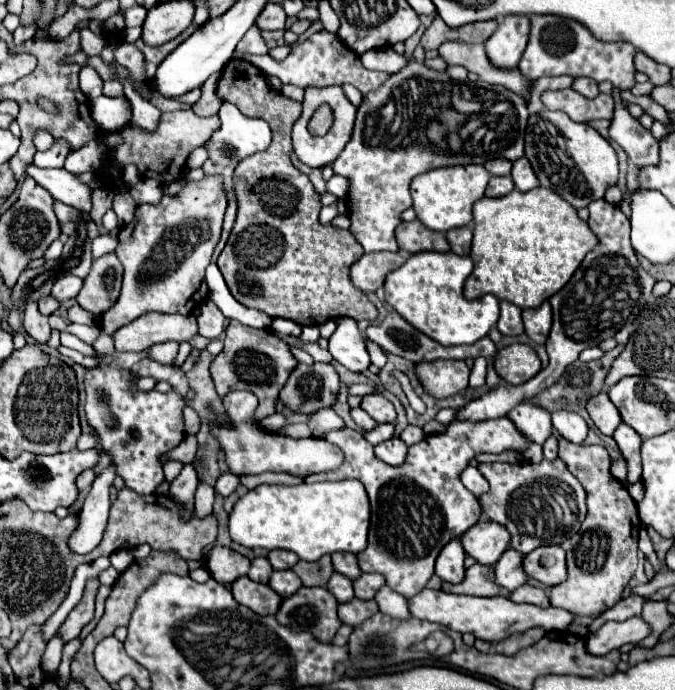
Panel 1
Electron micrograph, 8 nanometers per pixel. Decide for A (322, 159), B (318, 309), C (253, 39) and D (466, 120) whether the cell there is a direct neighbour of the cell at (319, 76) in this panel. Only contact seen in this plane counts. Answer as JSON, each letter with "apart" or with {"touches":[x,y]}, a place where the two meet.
{"A":{"touches":[323,87]},"B":{"touches":[251,65]},"C":{"touches":[251,54]},"D":{"touches":[378,87]}}

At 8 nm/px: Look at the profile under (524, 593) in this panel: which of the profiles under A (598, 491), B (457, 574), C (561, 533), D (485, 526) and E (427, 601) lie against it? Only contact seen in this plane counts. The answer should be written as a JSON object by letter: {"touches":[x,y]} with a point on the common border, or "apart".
{"A":{"touches":[548,597]},"B":"apart","C":"apart","D":"apart","E":{"touches":[527,603]}}

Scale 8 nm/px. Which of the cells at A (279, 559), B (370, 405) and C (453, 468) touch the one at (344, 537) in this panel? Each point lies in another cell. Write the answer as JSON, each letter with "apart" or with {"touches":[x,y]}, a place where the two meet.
{"A":{"touches":[288,550]},"B":"apart","C":{"touches":[370,514]}}

